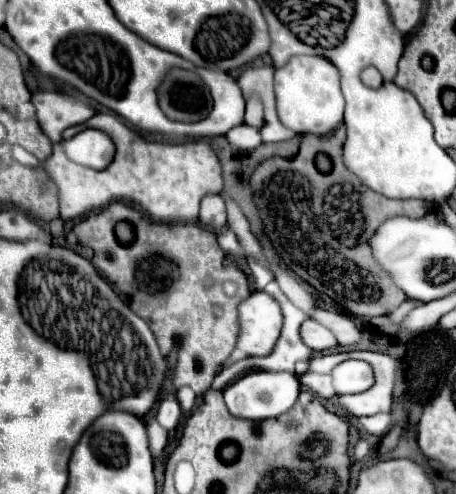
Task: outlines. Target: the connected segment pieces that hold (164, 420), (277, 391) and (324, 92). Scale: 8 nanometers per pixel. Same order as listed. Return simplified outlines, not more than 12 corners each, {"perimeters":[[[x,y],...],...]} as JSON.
{"perimeters":[[[162,394],[156,410],[158,422],[174,430],[180,406],[172,394]],[[294,374],[238,378],[223,391],[230,414],[266,420],[300,394]],[[292,56],[274,76],[276,114],[296,134],[342,124],[340,74]]]}

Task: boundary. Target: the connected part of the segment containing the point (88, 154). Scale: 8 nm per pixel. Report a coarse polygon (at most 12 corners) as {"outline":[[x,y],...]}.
{"outline":[[84,130],[58,144],[72,162],[104,170],[114,158],[112,140]]}

